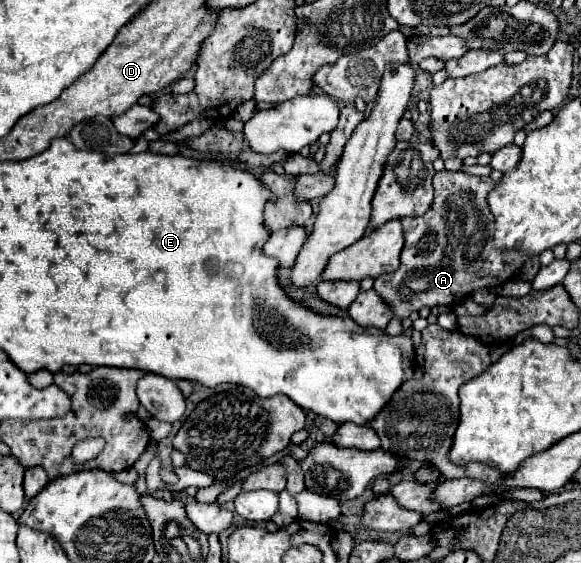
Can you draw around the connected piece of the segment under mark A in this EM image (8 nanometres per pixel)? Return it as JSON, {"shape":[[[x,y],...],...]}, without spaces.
{"shape":[[[437,172],[433,176],[435,198],[421,218],[403,218],[405,246],[397,272],[375,278],[375,292],[391,306],[393,318],[409,318],[421,308],[453,306],[471,292],[497,288],[507,282],[525,256],[515,250],[493,248],[493,216],[487,206],[487,194],[495,188],[489,176],[471,176],[459,172]]]}

